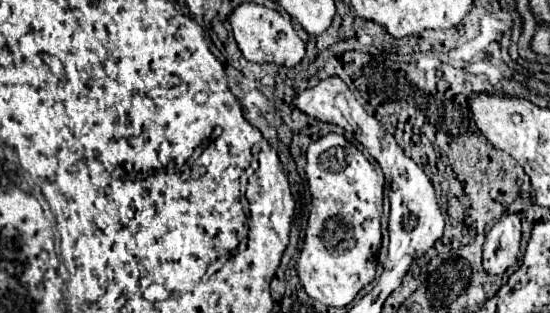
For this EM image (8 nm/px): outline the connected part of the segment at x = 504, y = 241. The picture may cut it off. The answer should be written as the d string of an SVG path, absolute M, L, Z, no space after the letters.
M517 214L503 216L487 234L485 244L483 244L483 268L487 274L505 274L507 268L517 264L519 256L519 246L521 246L521 218Z

